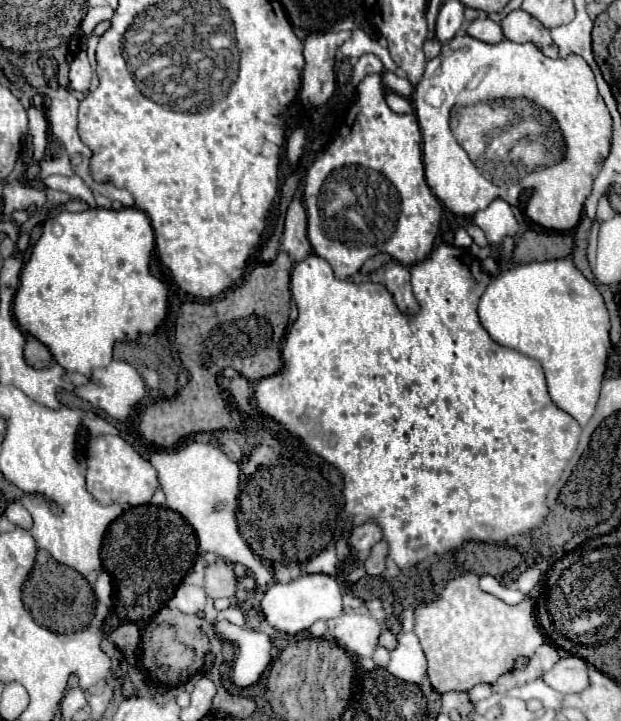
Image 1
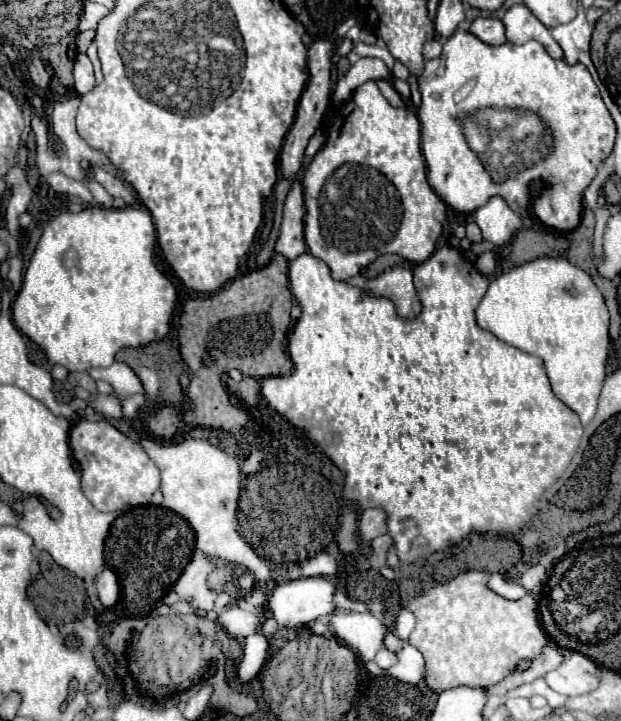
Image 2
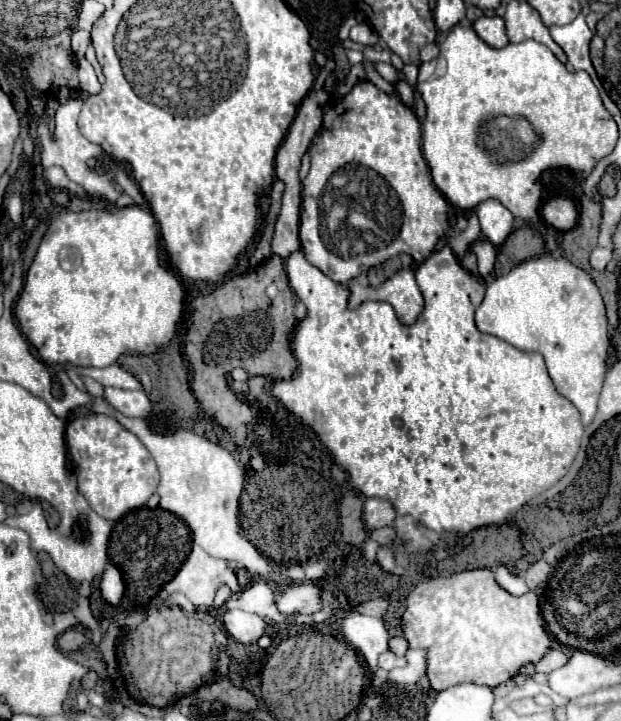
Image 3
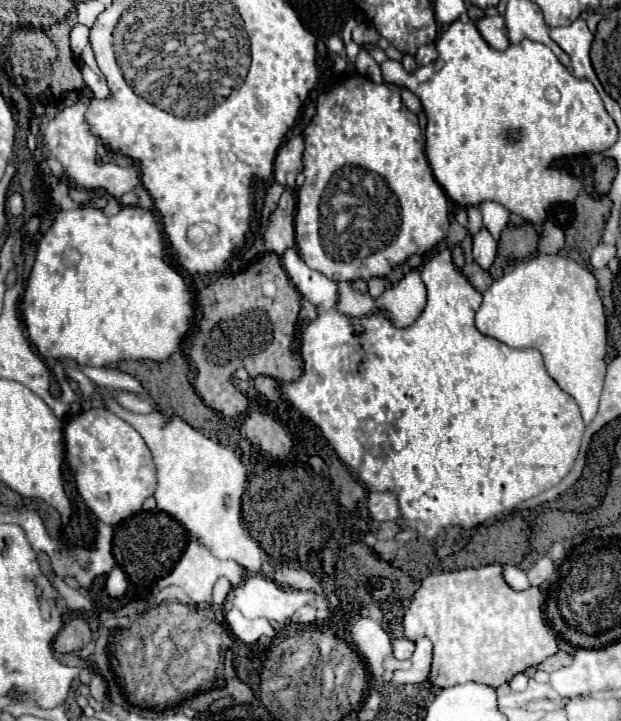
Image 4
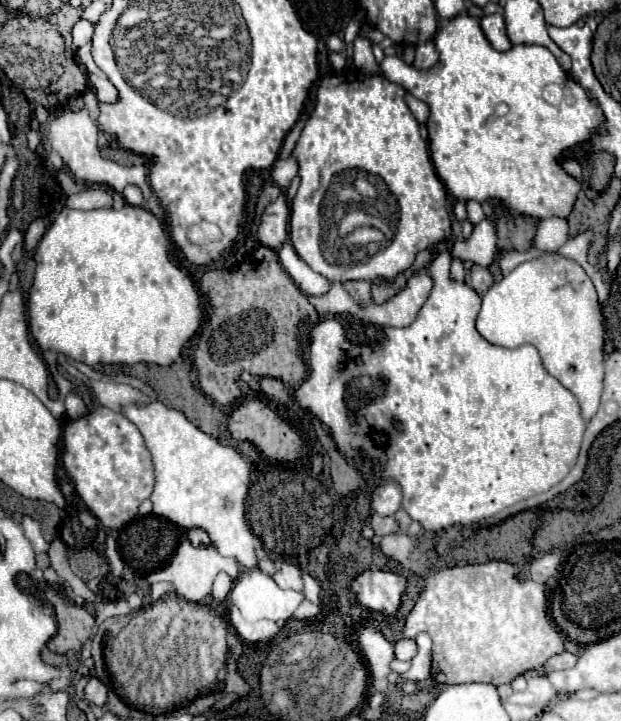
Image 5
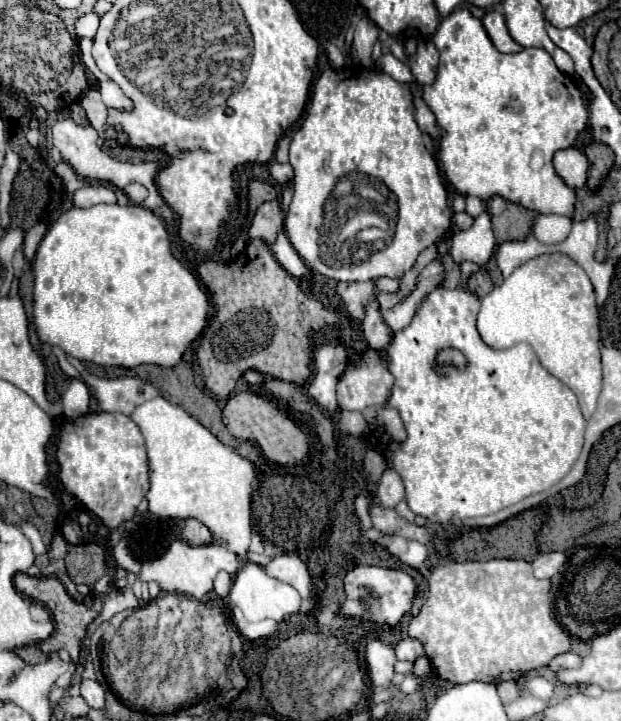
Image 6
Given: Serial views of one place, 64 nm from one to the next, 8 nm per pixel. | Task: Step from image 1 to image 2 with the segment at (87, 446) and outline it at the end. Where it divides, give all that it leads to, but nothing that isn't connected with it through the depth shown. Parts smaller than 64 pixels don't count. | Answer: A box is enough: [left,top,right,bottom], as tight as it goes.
[70,420,160,512]

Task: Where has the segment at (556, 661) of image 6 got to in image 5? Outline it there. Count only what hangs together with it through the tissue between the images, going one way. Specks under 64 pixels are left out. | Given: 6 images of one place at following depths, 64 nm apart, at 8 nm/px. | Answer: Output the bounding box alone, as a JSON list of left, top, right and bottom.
[544,652,576,672]

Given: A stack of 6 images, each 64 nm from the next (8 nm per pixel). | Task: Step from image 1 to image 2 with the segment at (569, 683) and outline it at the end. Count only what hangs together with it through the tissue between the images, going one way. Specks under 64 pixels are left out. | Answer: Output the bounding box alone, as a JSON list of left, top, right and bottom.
[546,652,600,696]

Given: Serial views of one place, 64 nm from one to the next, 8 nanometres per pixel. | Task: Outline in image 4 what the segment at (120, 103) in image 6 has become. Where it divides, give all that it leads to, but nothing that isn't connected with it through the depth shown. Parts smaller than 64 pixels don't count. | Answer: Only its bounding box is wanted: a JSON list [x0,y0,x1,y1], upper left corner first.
[82,64,108,98]

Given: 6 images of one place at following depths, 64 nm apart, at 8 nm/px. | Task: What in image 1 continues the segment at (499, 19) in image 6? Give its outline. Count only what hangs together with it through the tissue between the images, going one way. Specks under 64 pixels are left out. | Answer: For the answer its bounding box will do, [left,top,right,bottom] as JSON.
[466,18,504,44]

